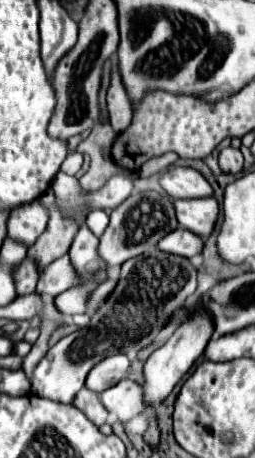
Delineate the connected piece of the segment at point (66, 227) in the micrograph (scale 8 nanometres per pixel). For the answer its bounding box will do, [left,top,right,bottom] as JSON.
[27,188,79,271]

